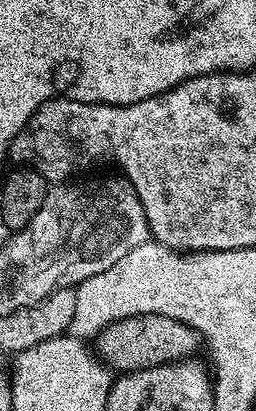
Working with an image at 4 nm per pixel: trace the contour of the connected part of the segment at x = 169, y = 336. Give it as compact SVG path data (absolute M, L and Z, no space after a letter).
M139 314L109 323L109 327L102 329L98 337L94 338L93 349L99 361L122 375L149 367L161 367L170 361L194 358L198 354L195 352L201 349L201 338L197 330L177 319L157 314Z

